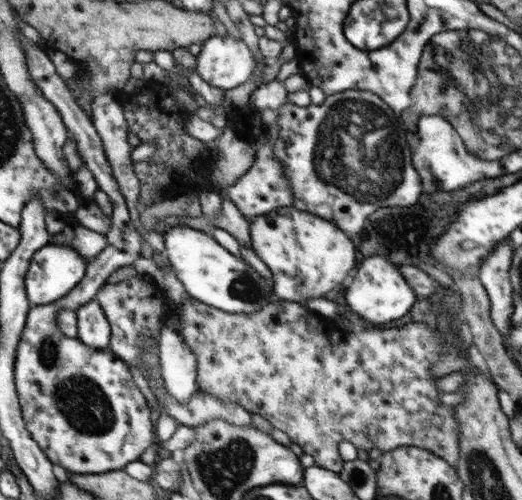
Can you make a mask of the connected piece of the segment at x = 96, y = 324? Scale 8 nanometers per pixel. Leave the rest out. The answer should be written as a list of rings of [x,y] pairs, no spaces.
[[[93,300],[78,308],[79,341],[95,350],[110,348],[110,324],[101,305]]]

